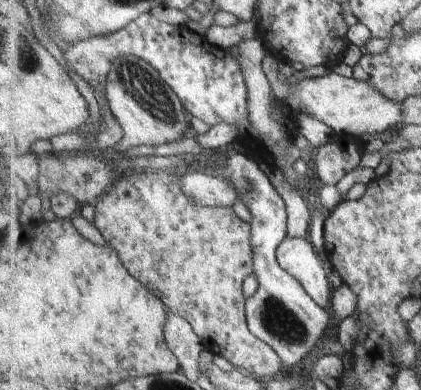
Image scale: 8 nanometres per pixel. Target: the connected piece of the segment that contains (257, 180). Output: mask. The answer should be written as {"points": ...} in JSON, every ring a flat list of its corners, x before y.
{"points":[[231,153,227,157,224,164,217,167,216,171,219,175,228,178,232,185,236,188,239,198,248,206,252,213,249,224,252,228,250,243,253,247,252,259,254,262,254,274,258,279,258,288,252,297,246,300,246,313,249,320,251,332,264,340,269,346,274,348,275,352,279,353,282,361,286,366,295,366,303,360,303,356,313,350,317,346,317,342,331,332,333,325,333,316,328,309,321,308,317,301,307,292,307,289,299,282,290,272,283,270,282,265,277,262,277,248,287,236,287,210,285,210,285,201,277,192,271,179,267,173,258,165,258,162,245,153]]}

